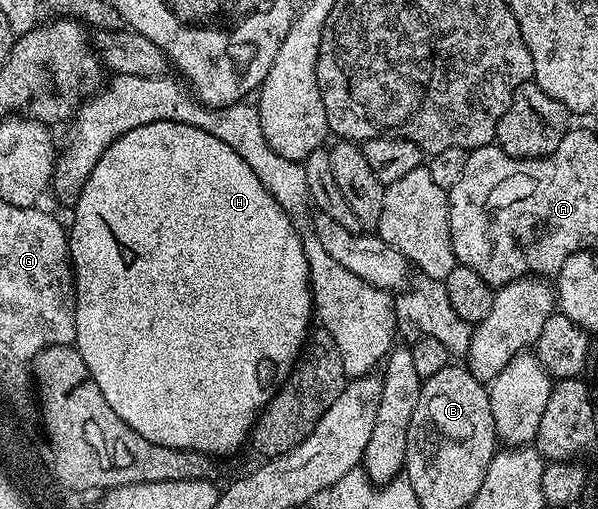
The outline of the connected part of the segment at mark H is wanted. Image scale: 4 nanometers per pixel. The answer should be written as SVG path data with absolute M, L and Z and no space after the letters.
M149 122L149 126L137 126L137 130L129 130L129 134L123 134L117 142L113 142L113 146L109 146L105 150L105 154L101 154L97 166L93 166L93 174L89 174L89 178L85 182L85 190L81 190L81 198L74 204L73 212L75 212L75 221L72 222L71 228L69 224L69 251L75 278L74 347L78 348L81 358L85 358L85 366L89 366L89 374L93 378L93 382L97 382L97 386L101 386L101 394L105 394L105 402L109 402L109 406L113 406L113 410L117 410L117 418L121 418L130 428L137 430L137 434L141 434L151 444L182 448L189 452L206 454L211 458L227 456L230 452L237 451L242 444L246 445L259 415L291 376L291 369L300 359L305 348L305 341L309 336L307 323L313 320L311 285L307 279L307 259L303 249L303 236L295 221L287 217L285 210L281 210L281 206L275 201L273 194L269 194L269 190L265 190L265 186L261 186L261 178L257 178L257 174L253 174L253 170L249 170L249 162L245 162L245 158L241 158L241 154L237 154L237 150L233 150L233 146L225 146L225 142L221 142L221 138L213 138L213 134L209 134L205 130L197 130L197 126L185 126L181 122Z

